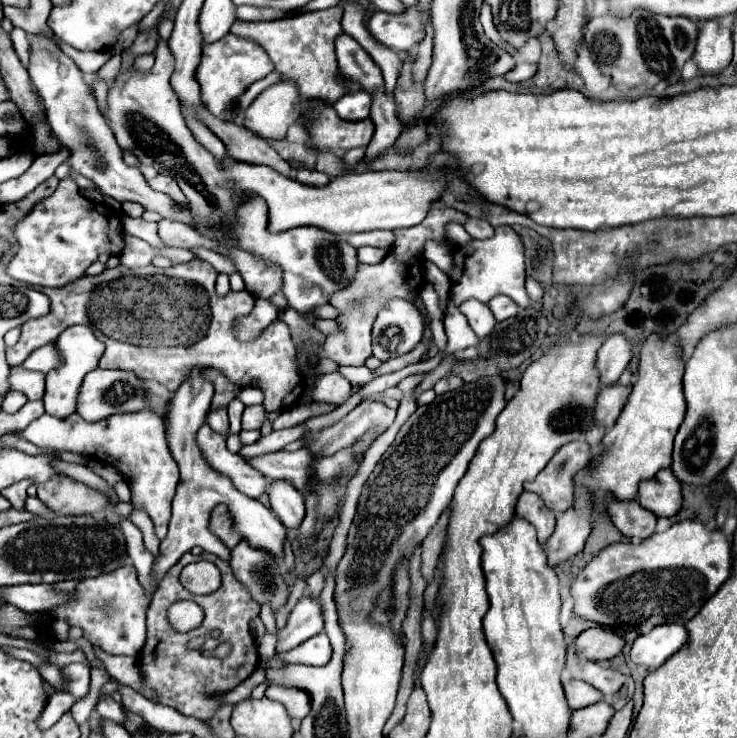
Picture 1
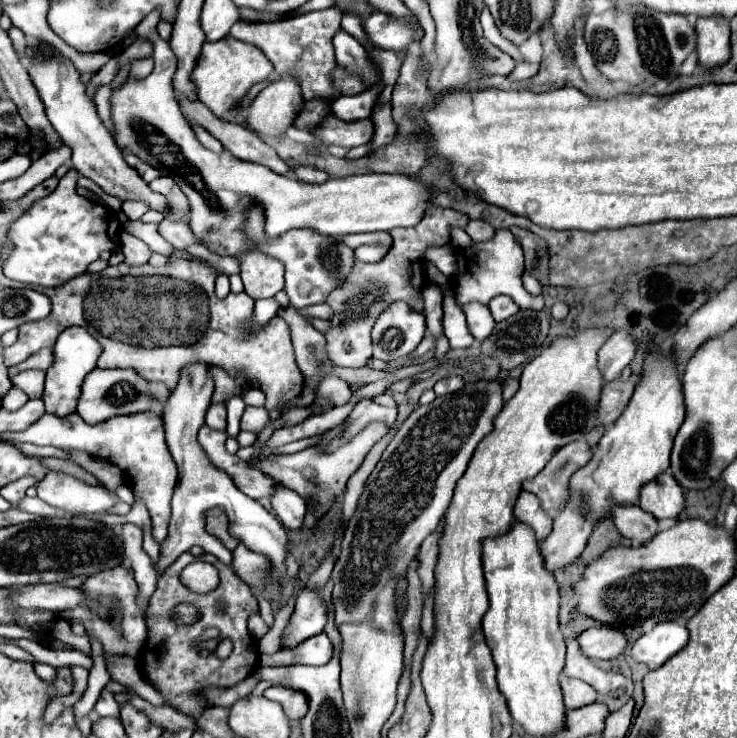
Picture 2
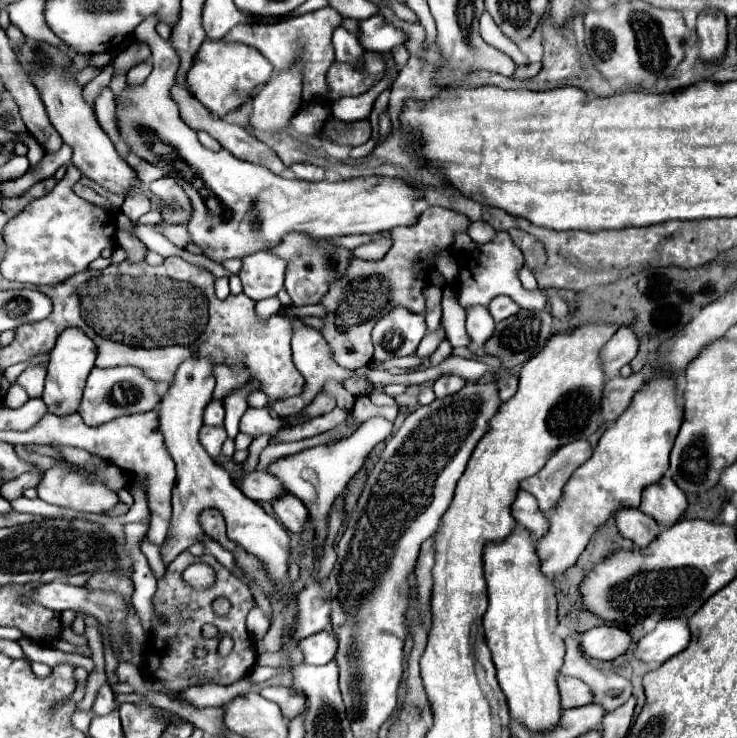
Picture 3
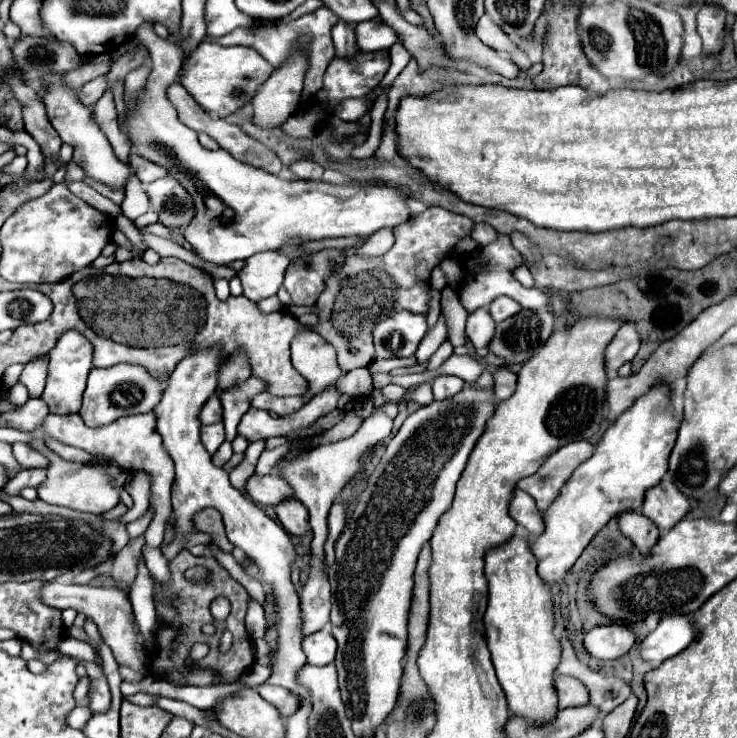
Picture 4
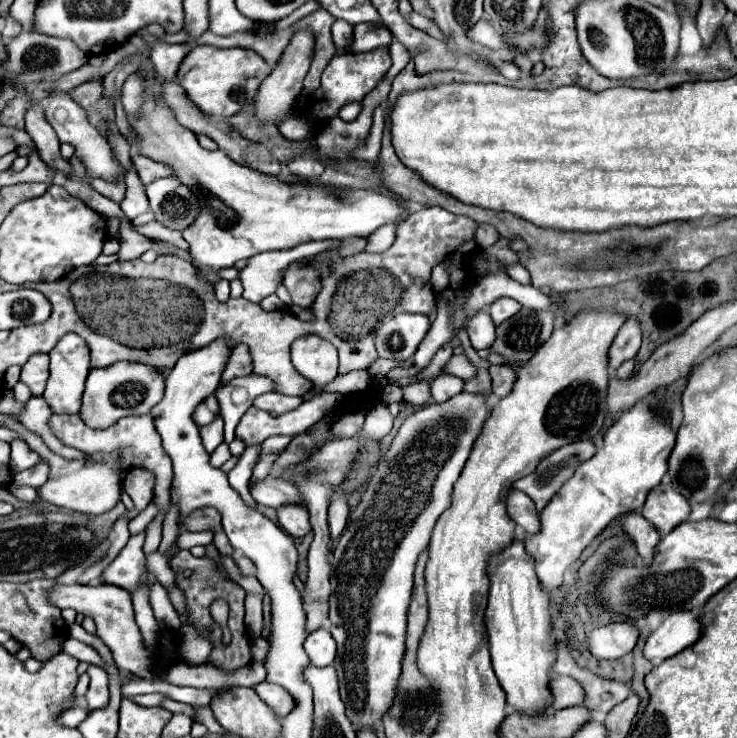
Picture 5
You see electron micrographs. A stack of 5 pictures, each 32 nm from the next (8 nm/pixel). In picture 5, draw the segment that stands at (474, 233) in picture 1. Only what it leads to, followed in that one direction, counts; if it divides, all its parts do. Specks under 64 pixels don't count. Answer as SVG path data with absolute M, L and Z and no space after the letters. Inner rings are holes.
M480 224L480 226L478 226L478 230L476 230L474 240L476 240L478 248L486 250L486 248L490 248L492 244L496 244L496 242L500 240L500 234L496 232L496 228L494 228L494 226L490 226L490 224Z

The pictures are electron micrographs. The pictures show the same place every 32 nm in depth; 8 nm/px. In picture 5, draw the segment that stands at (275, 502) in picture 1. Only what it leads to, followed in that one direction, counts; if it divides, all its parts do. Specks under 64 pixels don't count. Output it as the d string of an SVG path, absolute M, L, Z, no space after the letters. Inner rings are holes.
M284 506L278 510L278 520L282 528L292 536L292 538L302 538L308 532L312 532L308 510L304 506Z

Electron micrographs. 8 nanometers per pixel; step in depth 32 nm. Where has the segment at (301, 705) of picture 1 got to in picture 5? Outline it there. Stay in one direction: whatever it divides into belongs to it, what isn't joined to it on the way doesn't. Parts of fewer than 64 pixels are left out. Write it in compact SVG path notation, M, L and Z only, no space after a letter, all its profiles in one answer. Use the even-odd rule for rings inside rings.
M264 680L264 682L256 684L254 690L260 696L260 700L272 708L272 712L276 716L286 716L292 710L292 698L288 696L288 692L284 692L284 688Z

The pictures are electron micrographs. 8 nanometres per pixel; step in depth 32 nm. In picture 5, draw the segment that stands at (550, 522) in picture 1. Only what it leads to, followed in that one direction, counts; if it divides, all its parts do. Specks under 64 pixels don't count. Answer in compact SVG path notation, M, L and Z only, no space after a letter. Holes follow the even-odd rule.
M508 490L508 496L506 496L504 504L506 504L508 516L518 526L522 526L528 534L536 534L538 532L538 528L540 528L538 512L536 512L536 508L532 508L532 500L524 492Z

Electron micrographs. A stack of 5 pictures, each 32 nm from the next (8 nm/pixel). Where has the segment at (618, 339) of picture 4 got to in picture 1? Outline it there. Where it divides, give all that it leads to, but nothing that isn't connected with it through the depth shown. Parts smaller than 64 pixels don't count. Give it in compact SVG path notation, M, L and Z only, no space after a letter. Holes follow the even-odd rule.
M624 334L608 336L602 348L598 350L598 360L596 360L602 384L614 384L630 360L632 360L630 340Z

